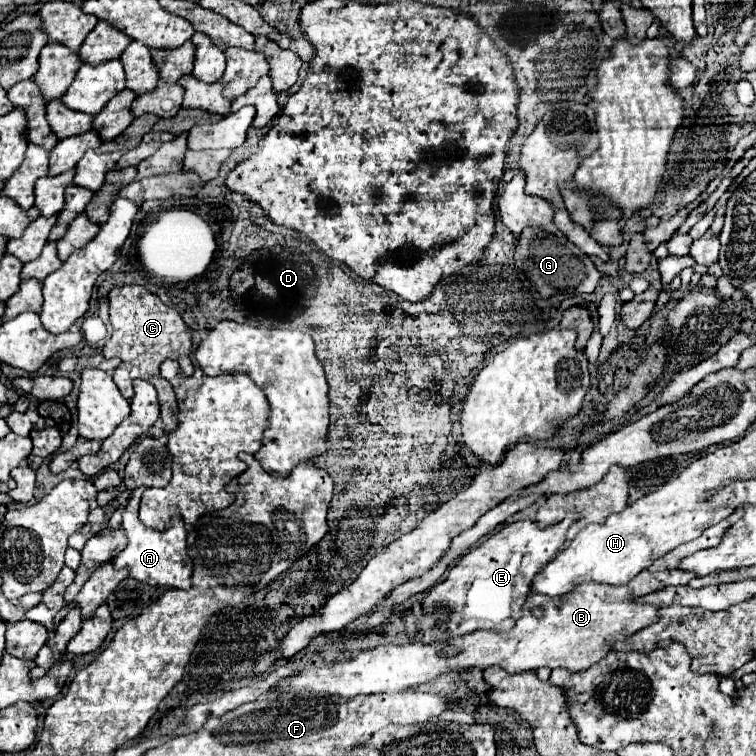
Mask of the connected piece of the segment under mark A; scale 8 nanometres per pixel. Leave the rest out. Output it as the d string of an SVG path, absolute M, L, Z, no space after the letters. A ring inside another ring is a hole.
M137 488L133 492L133 498L129 502L129 506L125 508L125 514L123 514L123 528L127 532L127 548L117 556L113 558L113 566L117 570L121 568L129 568L129 576L139 580L139 582L145 582L145 584L151 584L151 586L161 586L161 588L189 588L191 586L191 570L193 570L193 562L187 554L187 544L185 544L185 538L187 538L187 530L185 530L185 524L181 518L173 518L171 520L171 528L167 528L165 532L159 532L155 528L147 528L137 512L139 512L139 500L141 500L141 492L143 488Z

